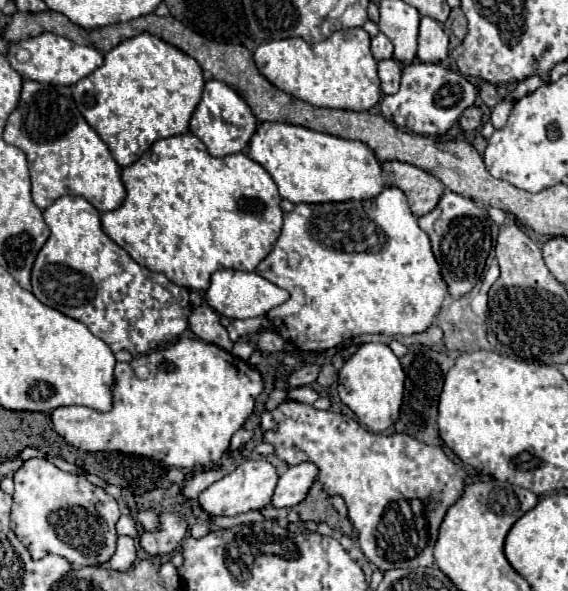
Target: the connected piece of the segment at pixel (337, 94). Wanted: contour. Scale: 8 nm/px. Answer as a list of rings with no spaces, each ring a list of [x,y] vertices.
[[[364,28],[338,30],[320,44],[308,44],[302,38],[286,38],[264,42],[254,52],[254,62],[278,90],[292,94],[298,100],[304,100],[312,106],[322,108],[342,108],[342,110],[370,110],[380,100],[380,80],[376,74],[376,58],[370,52],[370,36]]]

